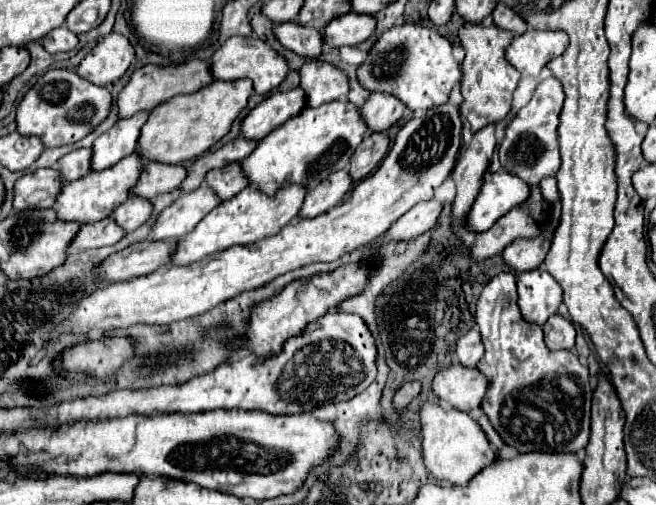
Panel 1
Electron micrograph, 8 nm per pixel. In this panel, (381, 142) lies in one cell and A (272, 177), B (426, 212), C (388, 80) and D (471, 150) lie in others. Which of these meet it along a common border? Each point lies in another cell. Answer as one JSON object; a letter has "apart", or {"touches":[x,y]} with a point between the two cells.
{"A":{"touches":[356,147]},"B":"apart","C":"apart","D":"apart"}

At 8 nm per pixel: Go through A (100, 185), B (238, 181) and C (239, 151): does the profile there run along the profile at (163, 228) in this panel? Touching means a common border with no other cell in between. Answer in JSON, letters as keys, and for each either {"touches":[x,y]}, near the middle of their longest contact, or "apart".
{"A":"apart","B":{"touches":[214,190]},"C":{"touches":[193,189]}}

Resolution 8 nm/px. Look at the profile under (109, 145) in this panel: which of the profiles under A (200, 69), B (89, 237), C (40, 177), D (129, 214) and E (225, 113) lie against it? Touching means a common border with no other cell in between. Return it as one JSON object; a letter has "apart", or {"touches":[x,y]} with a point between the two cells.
{"A":{"touches":[134,113]},"B":"apart","C":"apart","D":"apart","E":{"touches":[141,130]}}

